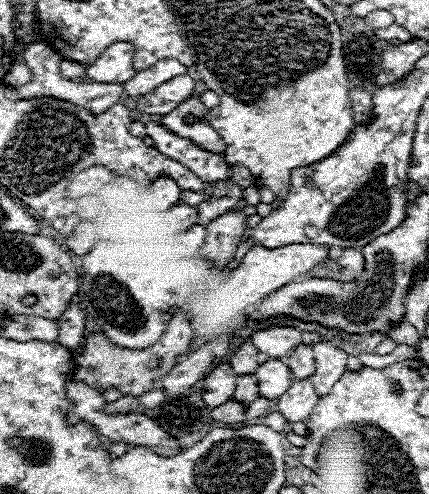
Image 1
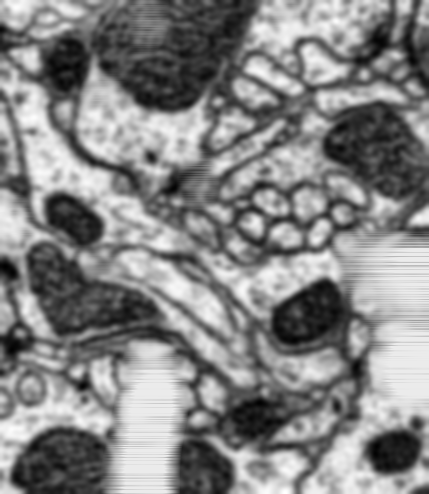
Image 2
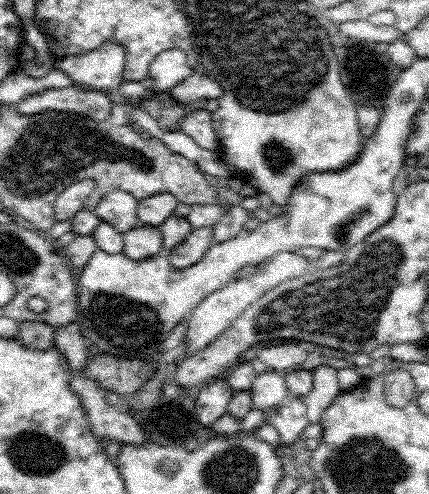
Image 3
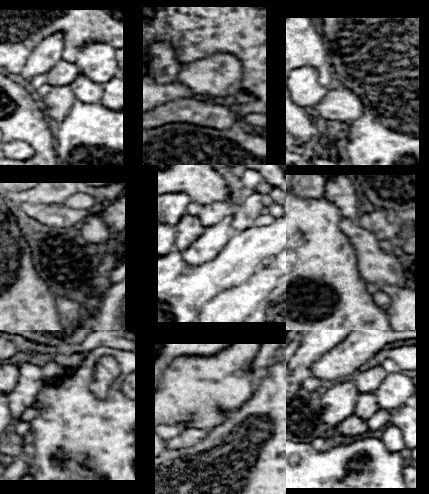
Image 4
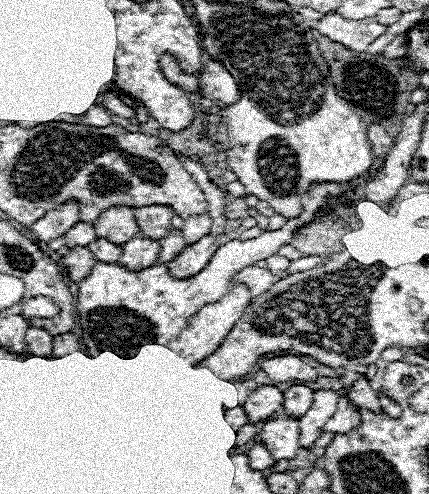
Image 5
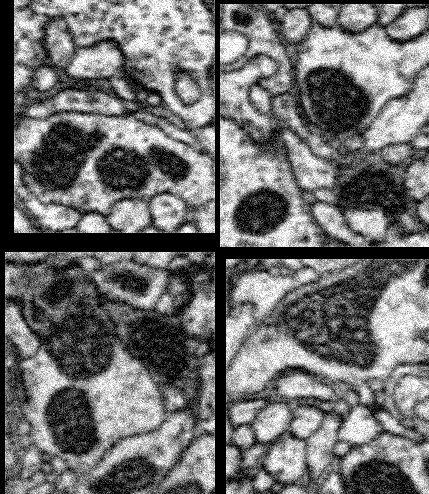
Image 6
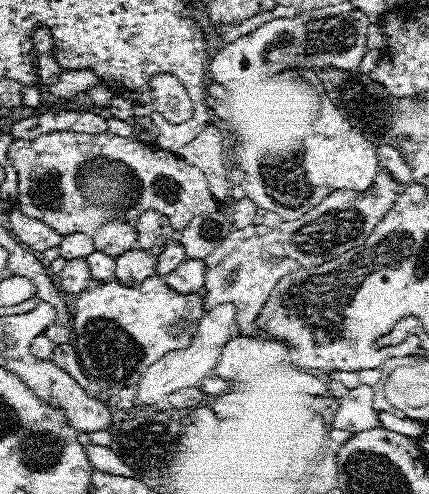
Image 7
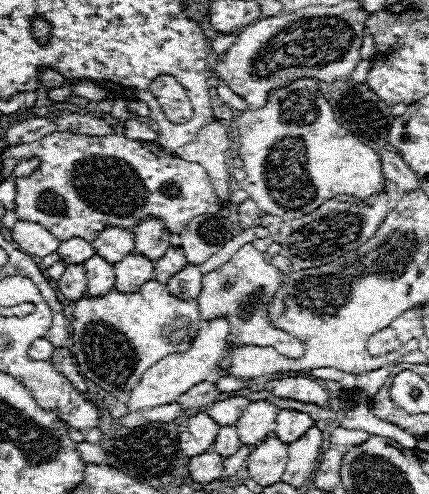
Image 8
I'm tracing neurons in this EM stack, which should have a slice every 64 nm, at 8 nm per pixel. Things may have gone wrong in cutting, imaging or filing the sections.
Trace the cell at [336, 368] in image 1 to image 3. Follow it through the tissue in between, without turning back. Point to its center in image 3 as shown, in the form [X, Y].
[326, 388]

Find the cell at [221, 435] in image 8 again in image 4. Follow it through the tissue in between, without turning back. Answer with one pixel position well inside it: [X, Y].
[367, 407]

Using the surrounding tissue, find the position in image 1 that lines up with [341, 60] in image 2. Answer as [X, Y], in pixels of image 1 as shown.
[87, 60]

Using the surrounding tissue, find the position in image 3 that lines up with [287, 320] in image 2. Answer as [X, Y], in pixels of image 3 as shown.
[141, 320]

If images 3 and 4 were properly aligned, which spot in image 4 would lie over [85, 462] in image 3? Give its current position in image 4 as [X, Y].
[357, 307]

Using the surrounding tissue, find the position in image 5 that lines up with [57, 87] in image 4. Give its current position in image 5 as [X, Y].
[77, 242]

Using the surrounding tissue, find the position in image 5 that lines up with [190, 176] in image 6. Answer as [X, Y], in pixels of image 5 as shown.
[176, 191]

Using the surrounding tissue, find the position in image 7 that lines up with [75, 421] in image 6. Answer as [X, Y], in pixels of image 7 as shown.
[285, 170]

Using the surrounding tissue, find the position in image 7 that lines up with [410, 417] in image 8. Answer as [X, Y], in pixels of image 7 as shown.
[410, 417]

